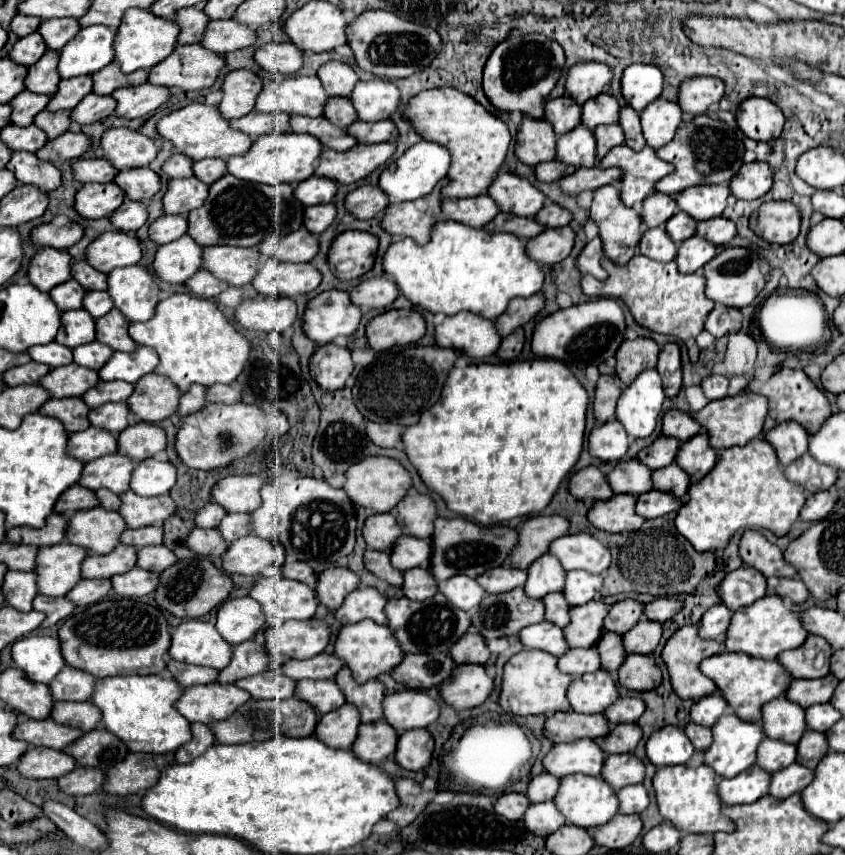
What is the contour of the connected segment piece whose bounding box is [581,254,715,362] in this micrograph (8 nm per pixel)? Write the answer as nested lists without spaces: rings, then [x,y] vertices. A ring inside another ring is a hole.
[[[635,254],[629,264],[619,266],[609,262],[609,258],[601,258],[601,266],[609,272],[607,280],[597,280],[589,274],[581,280],[581,290],[585,296],[593,298],[615,298],[623,300],[629,312],[633,314],[635,322],[651,332],[669,334],[679,338],[687,346],[687,354],[691,362],[697,362],[699,346],[695,344],[697,334],[703,330],[705,316],[713,310],[713,302],[705,296],[705,278],[701,274],[679,274],[675,262],[655,262],[647,256]]]

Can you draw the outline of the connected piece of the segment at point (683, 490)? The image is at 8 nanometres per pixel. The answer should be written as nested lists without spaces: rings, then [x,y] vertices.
[[[675,462],[671,466],[665,466],[663,470],[655,470],[651,474],[651,480],[653,480],[653,490],[669,492],[675,494],[677,498],[685,498],[691,484],[687,472],[681,470]]]

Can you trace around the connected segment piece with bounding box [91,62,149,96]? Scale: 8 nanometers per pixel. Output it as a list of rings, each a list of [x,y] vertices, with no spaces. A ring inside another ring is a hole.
[[[115,62],[107,64],[103,70],[97,70],[95,74],[91,74],[93,78],[93,92],[99,96],[111,94],[117,88],[123,86],[139,86],[147,82],[147,70],[135,70],[131,74],[123,74],[119,70],[119,66],[115,66]]]

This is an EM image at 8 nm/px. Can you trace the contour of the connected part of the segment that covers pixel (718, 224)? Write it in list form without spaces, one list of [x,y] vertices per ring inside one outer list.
[[[717,216],[715,220],[705,220],[697,222],[695,234],[715,246],[723,246],[735,238],[735,224],[723,216]]]

